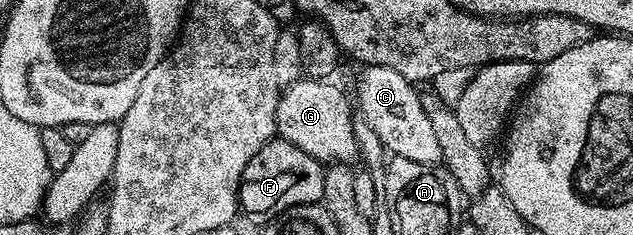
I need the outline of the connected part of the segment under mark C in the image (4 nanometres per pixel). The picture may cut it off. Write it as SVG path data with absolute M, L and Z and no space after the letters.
M369 65L362 70L359 86L355 89L354 100L357 102L358 116L381 139L384 150L388 154L413 159L417 163L438 165L442 162L441 143L437 143L437 134L429 124L429 115L425 107L421 107L421 93L412 82L406 81L397 71L390 67Z

